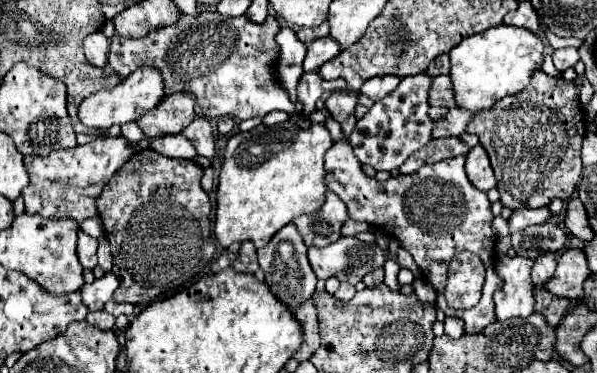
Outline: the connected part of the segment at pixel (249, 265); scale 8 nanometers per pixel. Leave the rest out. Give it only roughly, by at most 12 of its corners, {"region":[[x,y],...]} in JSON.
{"region":[[251,241],[241,243],[235,271],[255,273],[259,269],[257,249]]}

